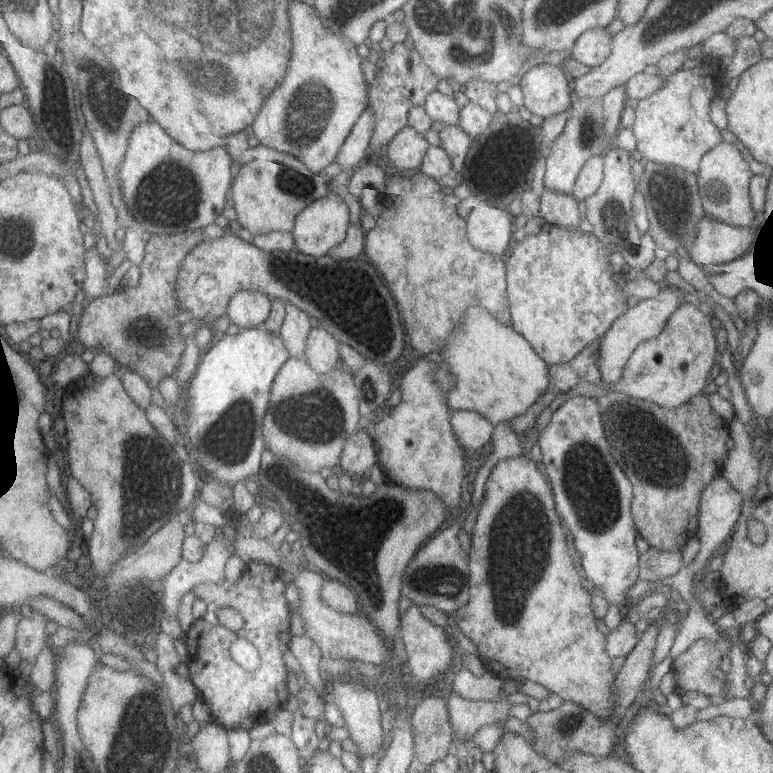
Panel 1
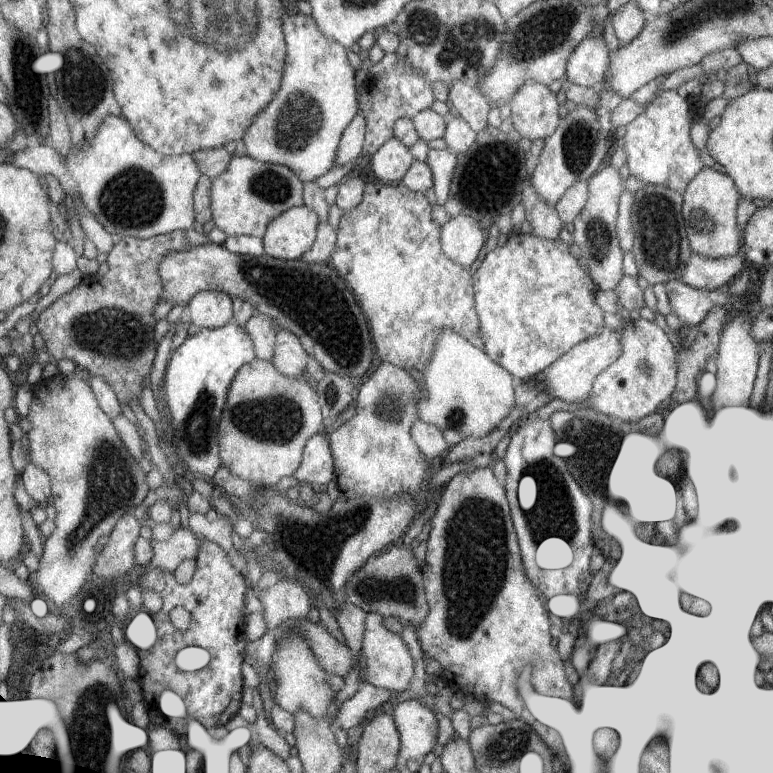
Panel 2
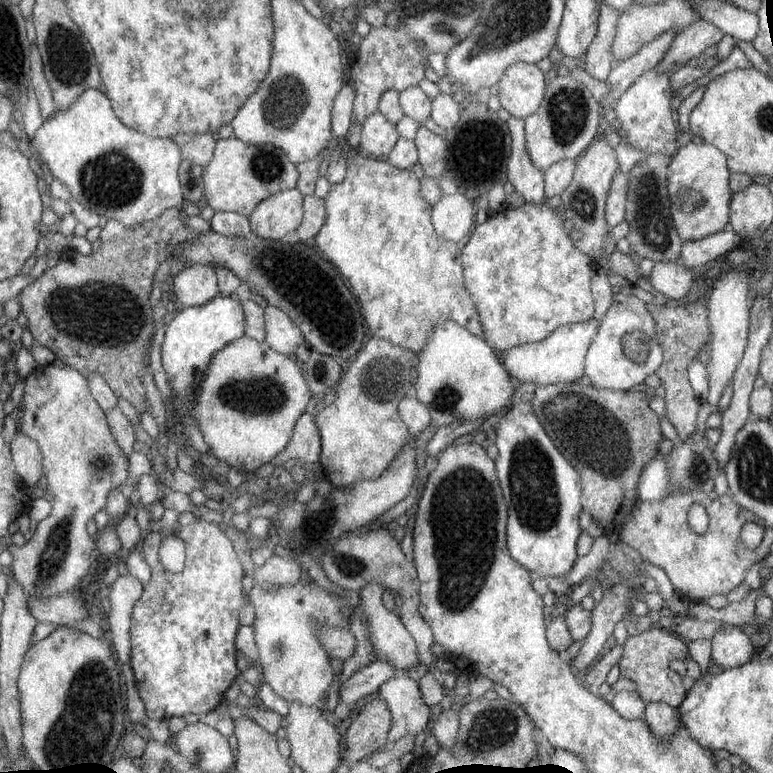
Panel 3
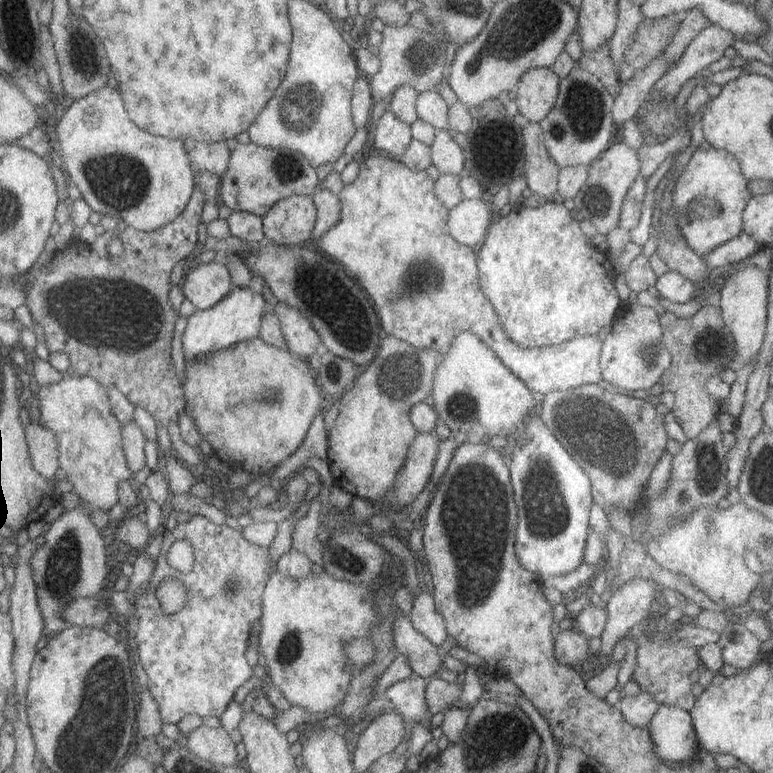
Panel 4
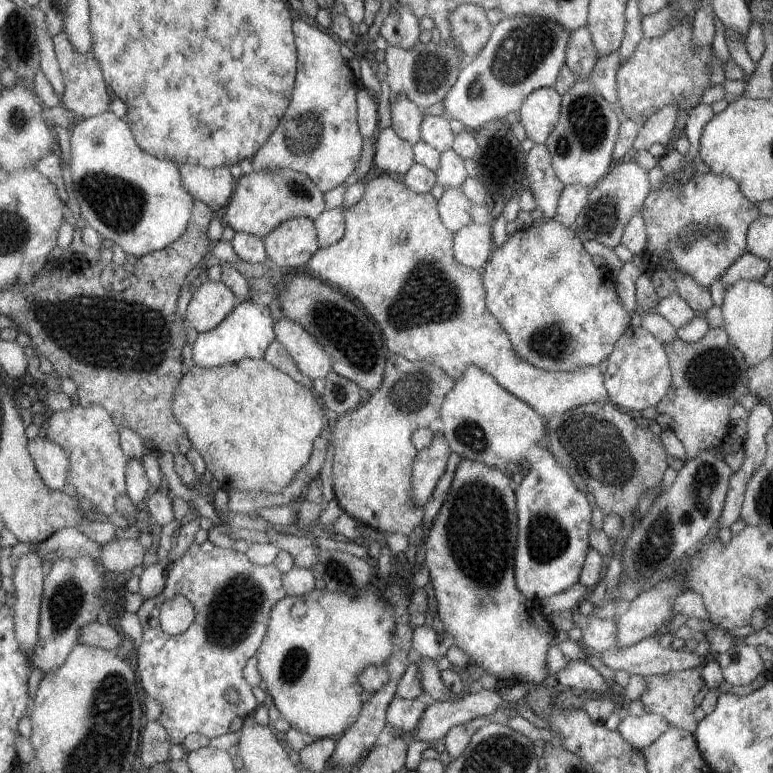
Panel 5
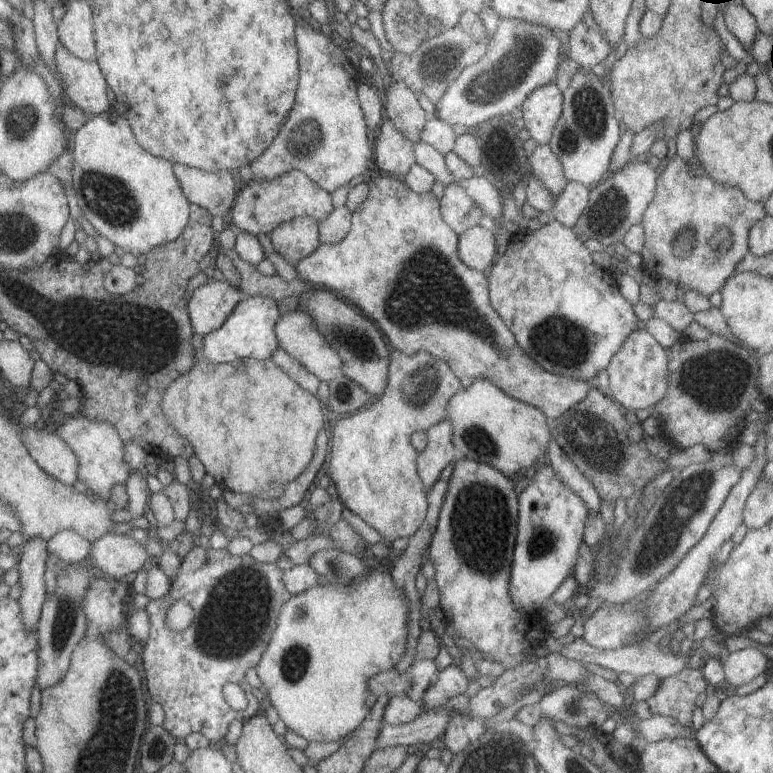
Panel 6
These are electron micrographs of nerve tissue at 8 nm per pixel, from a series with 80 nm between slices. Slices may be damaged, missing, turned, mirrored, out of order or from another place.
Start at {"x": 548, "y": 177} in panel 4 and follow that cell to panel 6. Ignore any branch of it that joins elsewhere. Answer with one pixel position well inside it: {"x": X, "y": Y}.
{"x": 544, "y": 164}

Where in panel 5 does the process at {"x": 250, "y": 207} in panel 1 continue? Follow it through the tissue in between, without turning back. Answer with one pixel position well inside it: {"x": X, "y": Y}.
{"x": 263, "y": 199}

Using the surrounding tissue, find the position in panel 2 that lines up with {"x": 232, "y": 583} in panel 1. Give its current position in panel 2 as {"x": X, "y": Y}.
{"x": 185, "y": 584}

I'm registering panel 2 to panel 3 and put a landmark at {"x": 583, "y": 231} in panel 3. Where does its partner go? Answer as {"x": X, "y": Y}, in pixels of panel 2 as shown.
{"x": 597, "y": 255}

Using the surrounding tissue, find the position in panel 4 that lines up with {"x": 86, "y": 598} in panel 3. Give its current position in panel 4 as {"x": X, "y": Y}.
{"x": 95, "y": 597}

